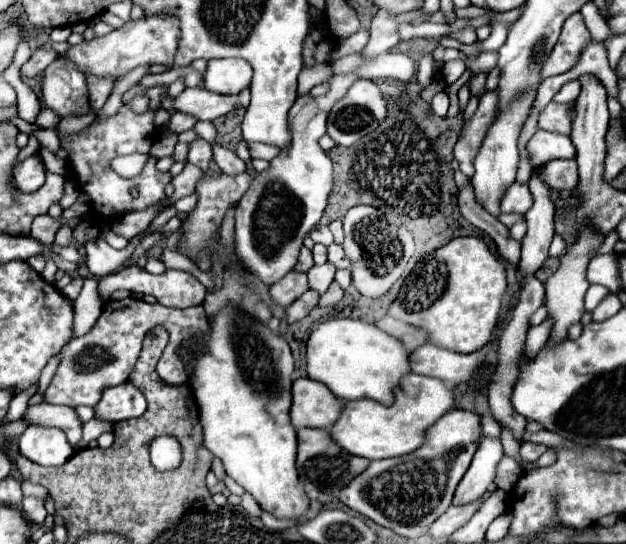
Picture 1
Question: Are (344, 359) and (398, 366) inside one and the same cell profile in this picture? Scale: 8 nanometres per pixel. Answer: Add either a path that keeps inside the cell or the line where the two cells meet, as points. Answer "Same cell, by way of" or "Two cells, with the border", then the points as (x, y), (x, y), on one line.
Same cell, by way of (371, 358)

